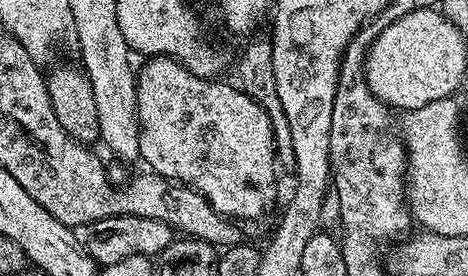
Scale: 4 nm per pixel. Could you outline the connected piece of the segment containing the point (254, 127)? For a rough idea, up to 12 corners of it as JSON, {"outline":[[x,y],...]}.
{"outline":[[173,57],[136,73],[141,160],[247,223],[274,125]]}

